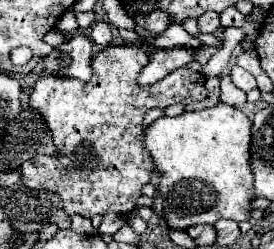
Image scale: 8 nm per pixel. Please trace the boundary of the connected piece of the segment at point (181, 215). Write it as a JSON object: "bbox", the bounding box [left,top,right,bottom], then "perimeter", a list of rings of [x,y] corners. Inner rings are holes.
{"bbox":[144,104,254,230],"perimeter":[[[218,104],[214,108],[184,112],[176,118],[158,118],[144,136],[144,146],[148,148],[154,164],[160,172],[160,186],[164,202],[164,220],[170,230],[184,230],[192,224],[216,224],[220,218],[228,220],[250,220],[254,194],[254,172],[250,166],[250,142],[252,142],[252,122],[238,108]]]}

